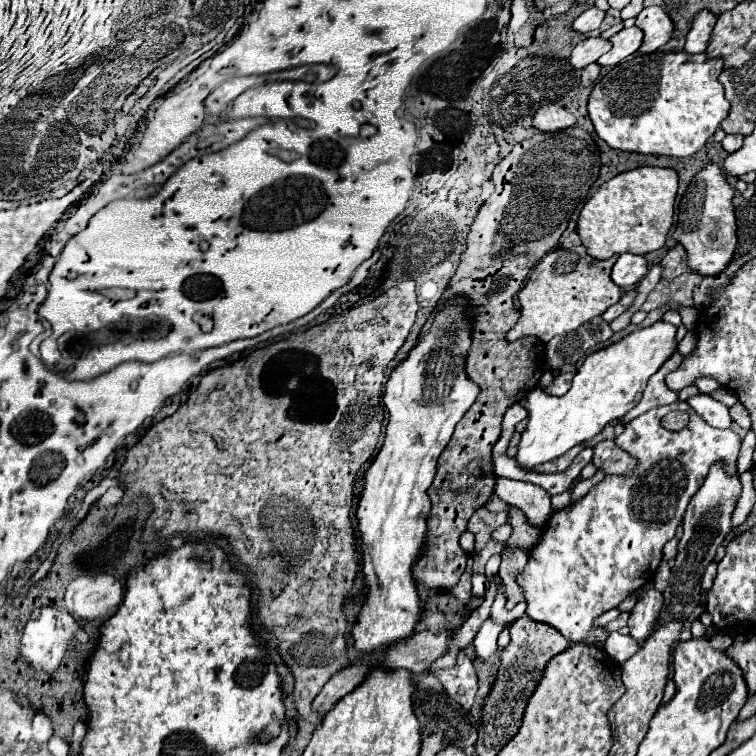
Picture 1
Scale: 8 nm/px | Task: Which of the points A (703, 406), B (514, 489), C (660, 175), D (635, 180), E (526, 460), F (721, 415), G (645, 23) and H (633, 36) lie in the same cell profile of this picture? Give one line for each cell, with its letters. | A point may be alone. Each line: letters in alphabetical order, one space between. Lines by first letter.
A F
B
C D
E
G
H

